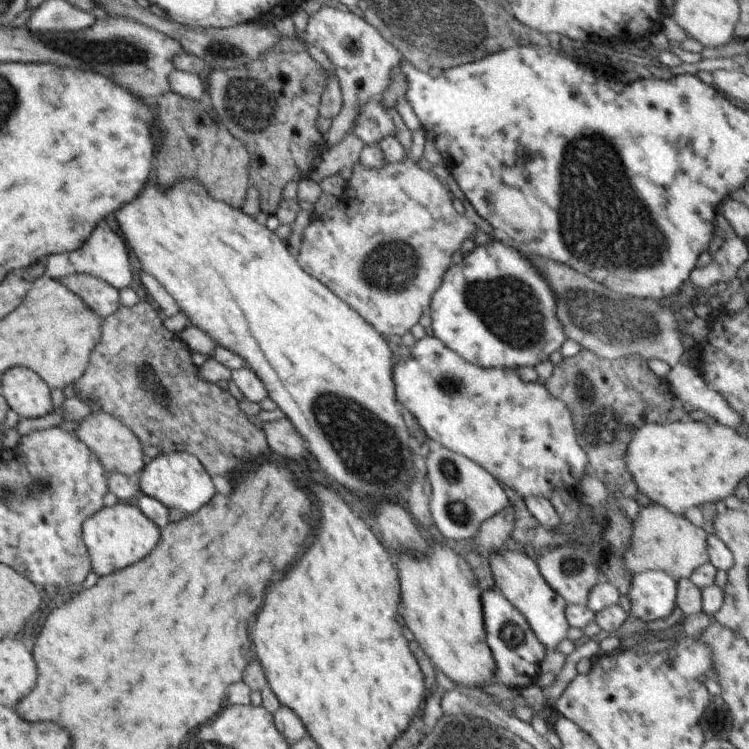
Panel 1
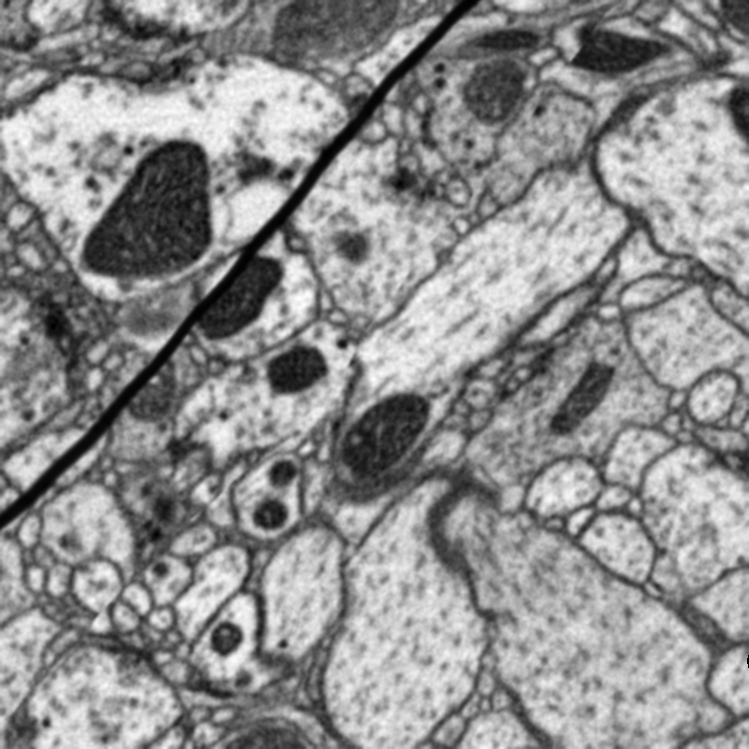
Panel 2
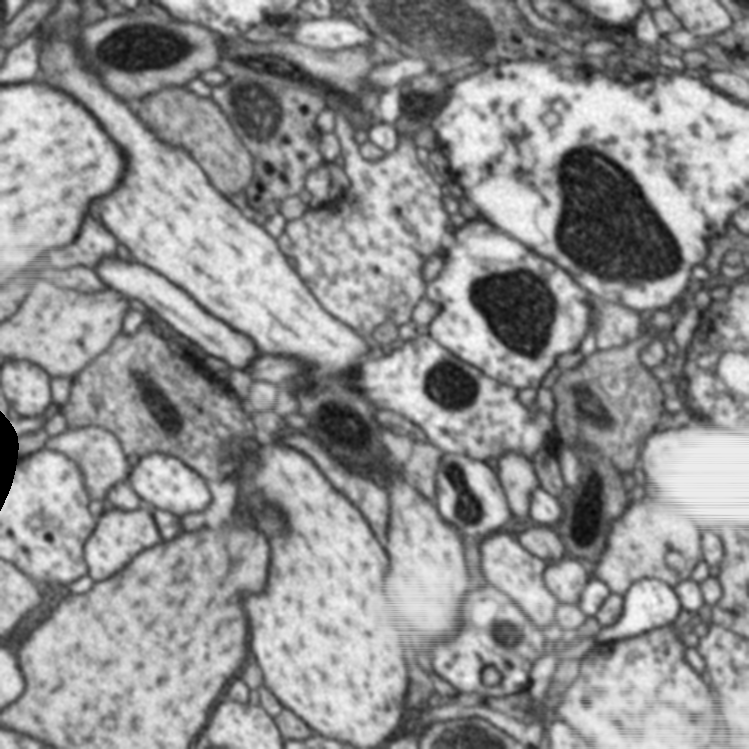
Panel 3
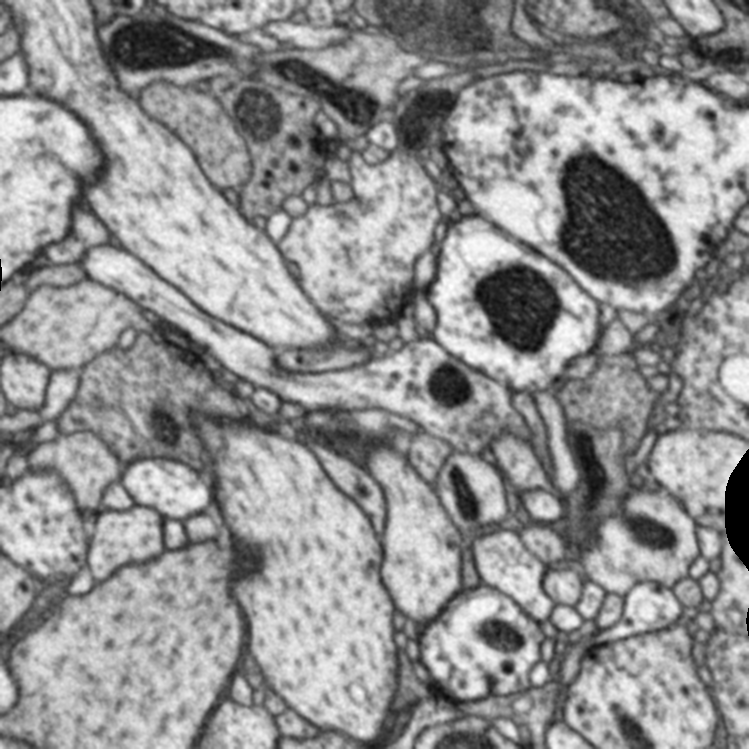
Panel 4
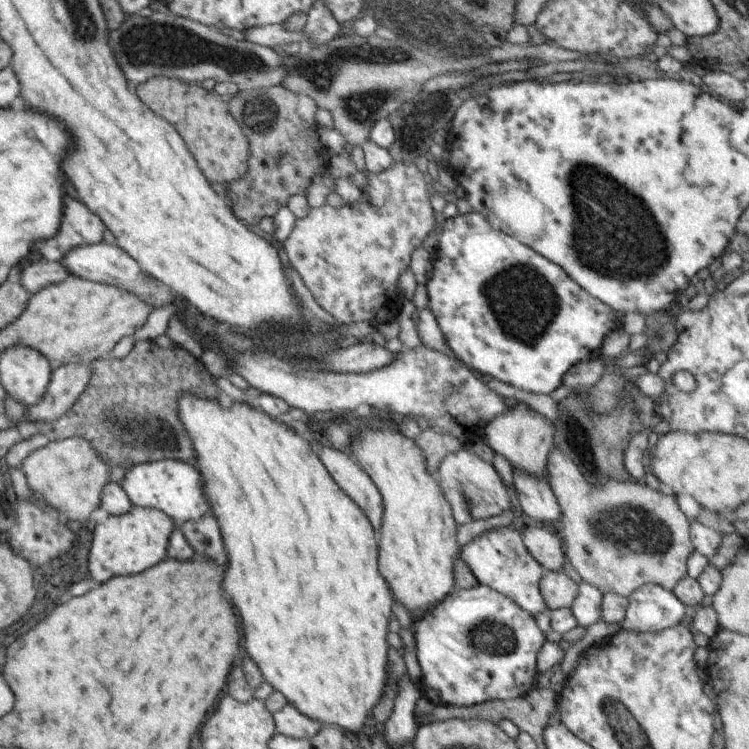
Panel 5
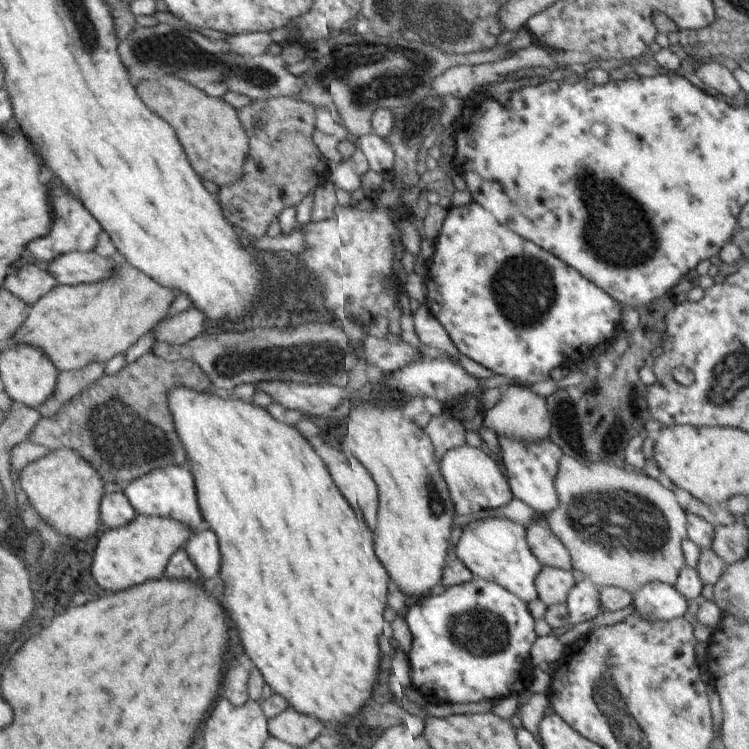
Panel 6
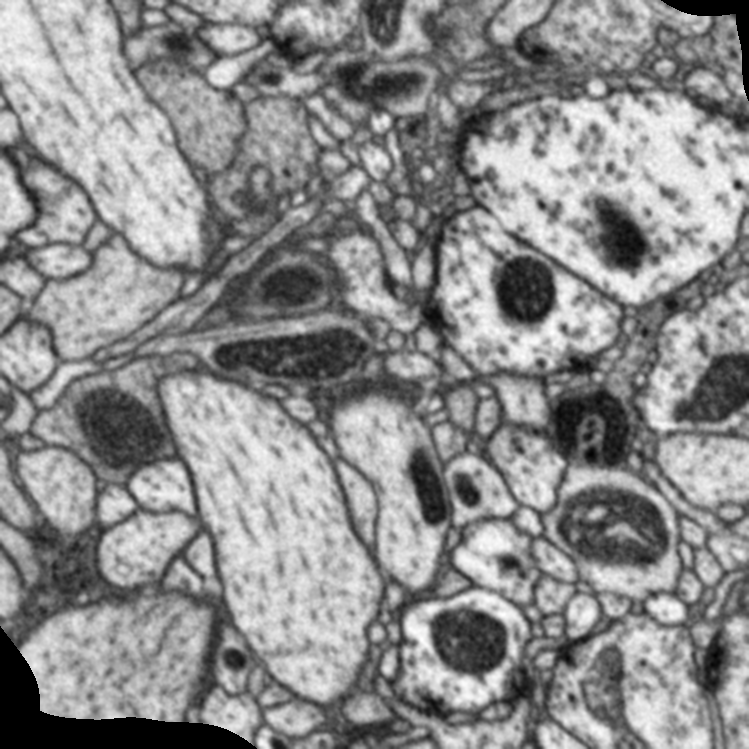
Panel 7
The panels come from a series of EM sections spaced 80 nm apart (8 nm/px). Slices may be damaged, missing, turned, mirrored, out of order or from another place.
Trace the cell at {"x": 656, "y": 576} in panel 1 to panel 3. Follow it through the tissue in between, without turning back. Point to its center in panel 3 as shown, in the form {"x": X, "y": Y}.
{"x": 649, "y": 604}

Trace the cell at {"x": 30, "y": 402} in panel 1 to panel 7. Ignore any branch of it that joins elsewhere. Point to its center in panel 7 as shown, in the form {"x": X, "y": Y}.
{"x": 26, "y": 355}

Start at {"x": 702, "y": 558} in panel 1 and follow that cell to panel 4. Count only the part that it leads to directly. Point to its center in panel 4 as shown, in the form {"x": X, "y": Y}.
{"x": 654, "y": 540}

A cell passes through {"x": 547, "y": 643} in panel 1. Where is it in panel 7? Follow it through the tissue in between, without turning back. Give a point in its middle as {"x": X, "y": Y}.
{"x": 496, "y": 556}

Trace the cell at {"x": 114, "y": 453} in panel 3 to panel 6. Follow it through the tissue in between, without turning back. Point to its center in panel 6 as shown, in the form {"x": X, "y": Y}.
{"x": 62, "y": 487}

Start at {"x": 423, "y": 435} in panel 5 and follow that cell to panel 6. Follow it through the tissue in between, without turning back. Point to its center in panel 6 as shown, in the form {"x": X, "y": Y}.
{"x": 446, "y": 433}

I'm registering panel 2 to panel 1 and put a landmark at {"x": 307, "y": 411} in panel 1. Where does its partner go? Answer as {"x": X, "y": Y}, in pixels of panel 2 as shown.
{"x": 428, "y": 414}

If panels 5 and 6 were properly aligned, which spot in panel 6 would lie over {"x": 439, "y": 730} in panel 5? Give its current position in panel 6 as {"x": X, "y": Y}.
{"x": 438, "y": 723}

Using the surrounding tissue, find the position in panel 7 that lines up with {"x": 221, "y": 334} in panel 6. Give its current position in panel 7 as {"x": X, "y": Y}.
{"x": 220, "y": 327}

